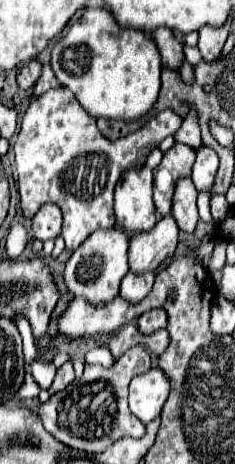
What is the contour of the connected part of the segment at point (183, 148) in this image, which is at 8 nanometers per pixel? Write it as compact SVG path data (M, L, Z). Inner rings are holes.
M176 143L164 153L162 163L154 169L154 205L160 215L168 215L172 211L176 181L192 175L194 161L196 151L182 143Z

